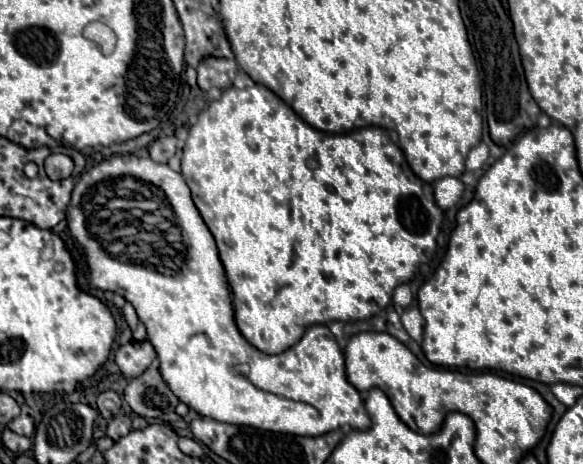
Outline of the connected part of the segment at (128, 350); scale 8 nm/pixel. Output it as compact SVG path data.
M147 340L145 342L129 342L117 350L115 362L121 370L121 376L131 380L135 376L141 376L147 370L147 366L155 360L155 356L157 354Z

